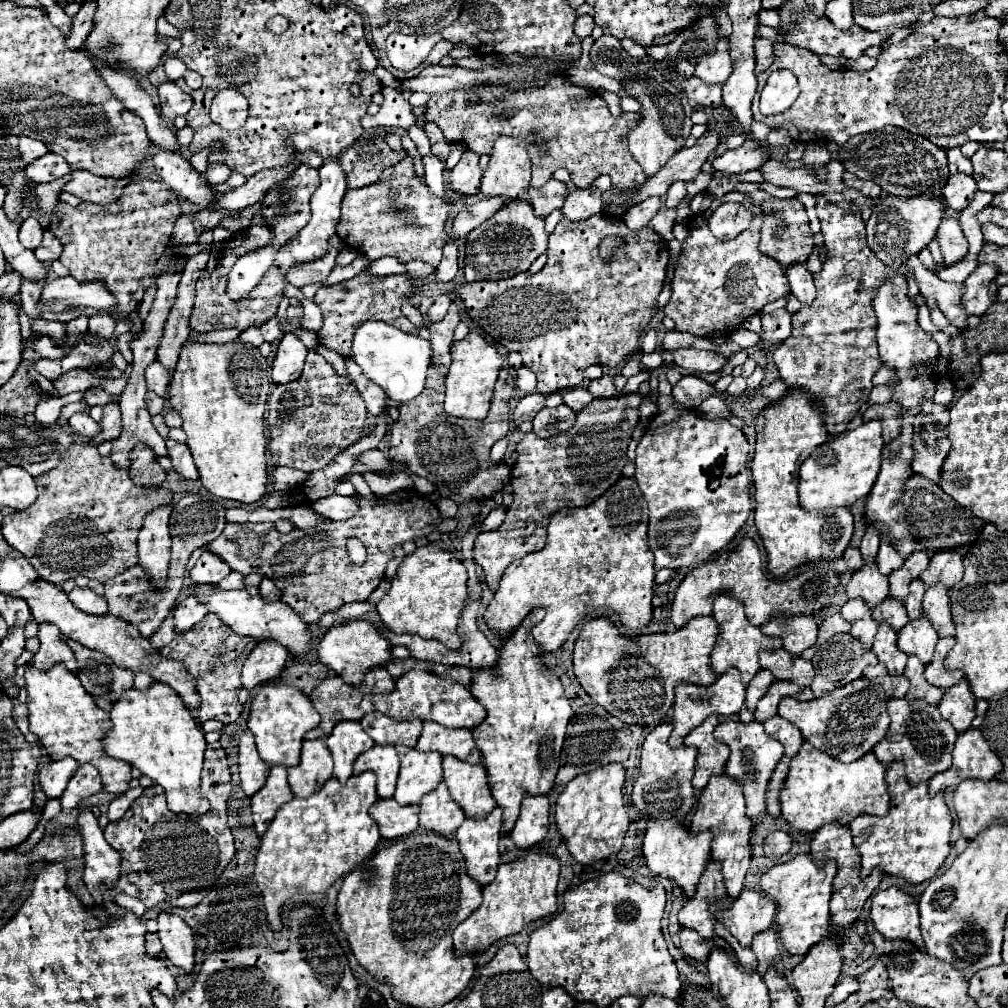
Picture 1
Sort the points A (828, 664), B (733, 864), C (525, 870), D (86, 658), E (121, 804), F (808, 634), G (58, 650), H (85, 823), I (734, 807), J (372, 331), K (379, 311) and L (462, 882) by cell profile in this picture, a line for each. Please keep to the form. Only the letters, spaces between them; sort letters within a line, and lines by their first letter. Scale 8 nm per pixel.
A
B I
C
D
E
F
G
H
J
K
L

